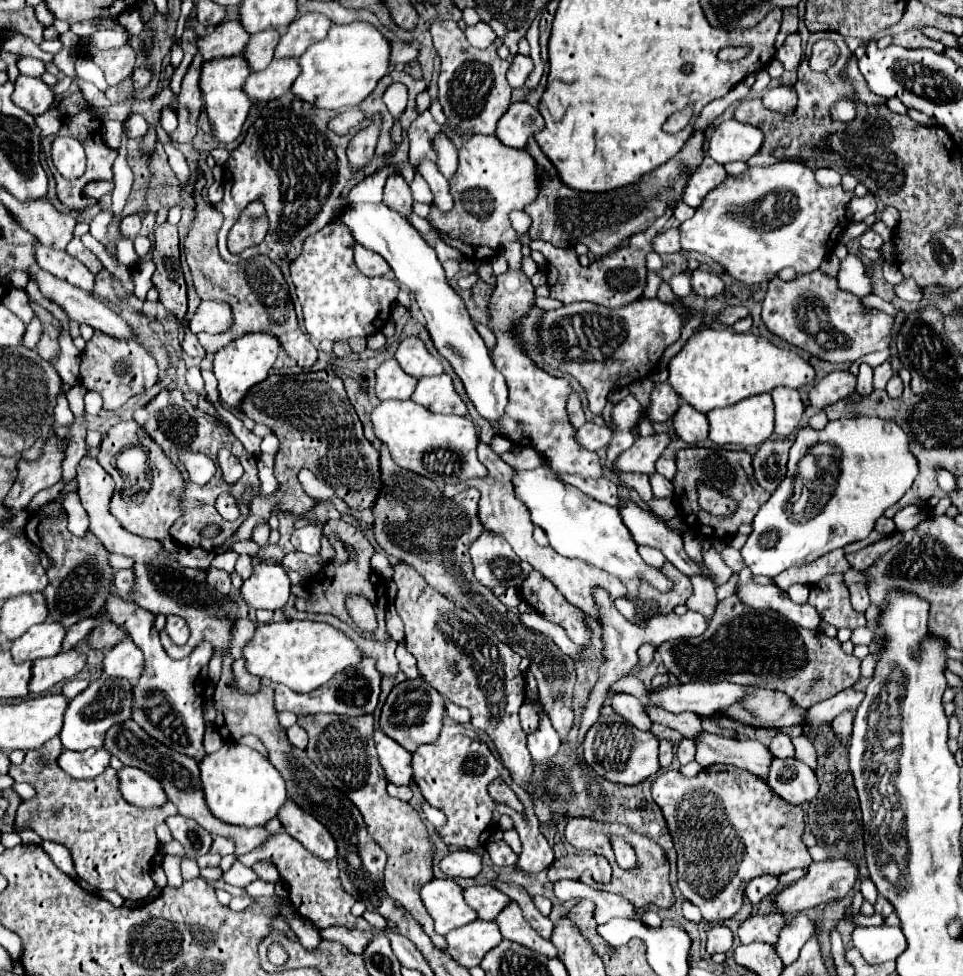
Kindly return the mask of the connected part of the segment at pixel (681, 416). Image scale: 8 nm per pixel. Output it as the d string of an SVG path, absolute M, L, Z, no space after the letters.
M682 403L676 415L672 417L674 433L678 439L682 439L688 445L698 445L708 439L708 423L706 415L690 407L688 403Z

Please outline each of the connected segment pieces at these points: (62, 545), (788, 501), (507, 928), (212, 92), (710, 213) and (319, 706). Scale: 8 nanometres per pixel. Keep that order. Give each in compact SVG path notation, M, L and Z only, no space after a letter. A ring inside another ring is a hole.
M50 501L44 505L34 519L26 523L26 535L28 539L42 549L52 559L52 569L48 571L48 587L44 589L44 599L48 607L48 619L72 627L80 619L92 617L98 613L98 607L102 607L102 599L110 593L110 581L112 581L112 567L108 565L108 551L100 545L100 541L88 533L86 537L74 537L66 529L68 517L62 507L62 501Z
M854 417L830 421L824 429L812 429L810 425L800 427L794 445L790 447L786 479L760 507L752 523L752 533L742 547L746 567L752 575L774 579L790 567L802 567L852 541L866 539L874 529L876 519L900 501L900 497L912 487L916 475L918 461L908 449L908 437L892 419ZM814 445L830 447L830 467L826 479L818 479L818 491L814 491L818 495L810 495L806 509L794 513L798 463Z
M510 901L496 917L496 925L502 933L502 937L506 939L512 939L532 951L538 951L546 957L556 957L556 947L552 945L552 941L546 941L542 939L532 927L530 923L524 919L518 903Z
M242 55L230 57L230 59L212 59L210 63L202 65L200 91L204 97L212 135L220 143L232 143L242 133L242 125L250 113L250 99L242 91L242 83L246 81L248 75L250 75L250 69L246 67L246 59L242 59Z
M784 161L770 167L748 167L740 177L726 177L724 183L714 187L696 209L696 215L680 225L680 241L684 251L696 251L714 257L728 275L748 285L774 279L784 267L794 267L796 273L812 273L820 267L822 259L832 253L840 233L848 227L846 207L854 195L844 193L842 187L820 187L814 173L796 161Z
M364 657L356 667L350 667L350 673L338 673L328 685L312 693L294 693L286 685L276 687L276 711L292 711L296 715L314 715L314 713L336 713L336 715L368 715L374 713L380 695L380 673L374 667L374 659Z

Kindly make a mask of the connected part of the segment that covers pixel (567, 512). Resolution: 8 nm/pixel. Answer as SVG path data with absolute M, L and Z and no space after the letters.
M538 465L532 471L516 471L512 477L514 495L528 507L532 523L544 529L550 547L564 557L582 559L588 565L608 571L618 579L644 579L662 593L672 587L672 583L660 573L660 569L650 567L638 555L638 545L630 539L630 531L620 519L618 509L600 503L576 487L560 481L550 467Z

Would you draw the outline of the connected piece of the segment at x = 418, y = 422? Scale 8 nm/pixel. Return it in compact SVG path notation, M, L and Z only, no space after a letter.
M382 401L372 411L376 437L388 447L396 465L432 479L438 485L462 483L486 475L486 467L476 457L478 433L468 417L434 415L414 401Z

